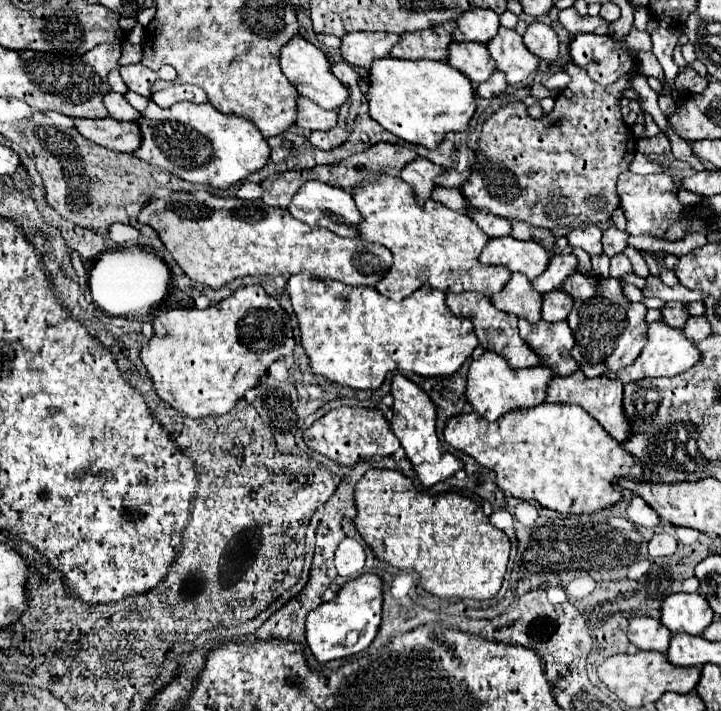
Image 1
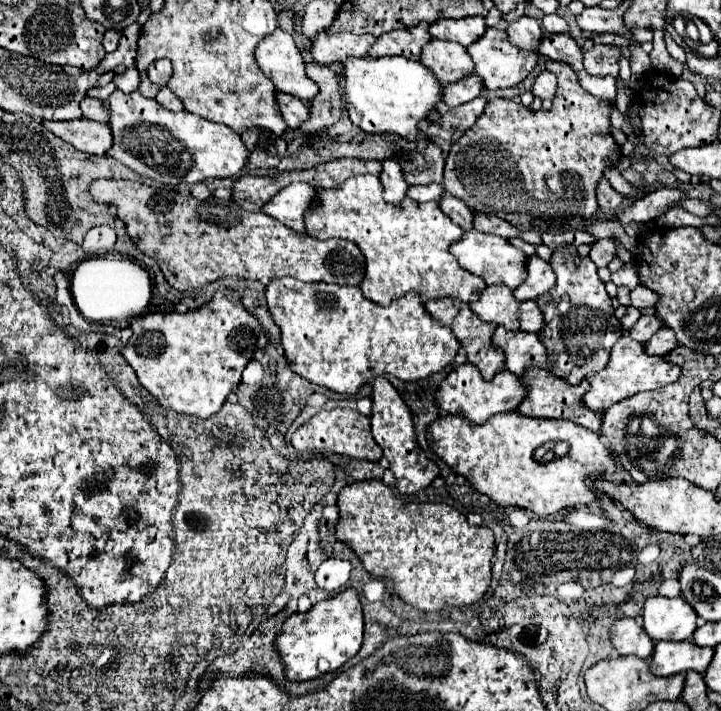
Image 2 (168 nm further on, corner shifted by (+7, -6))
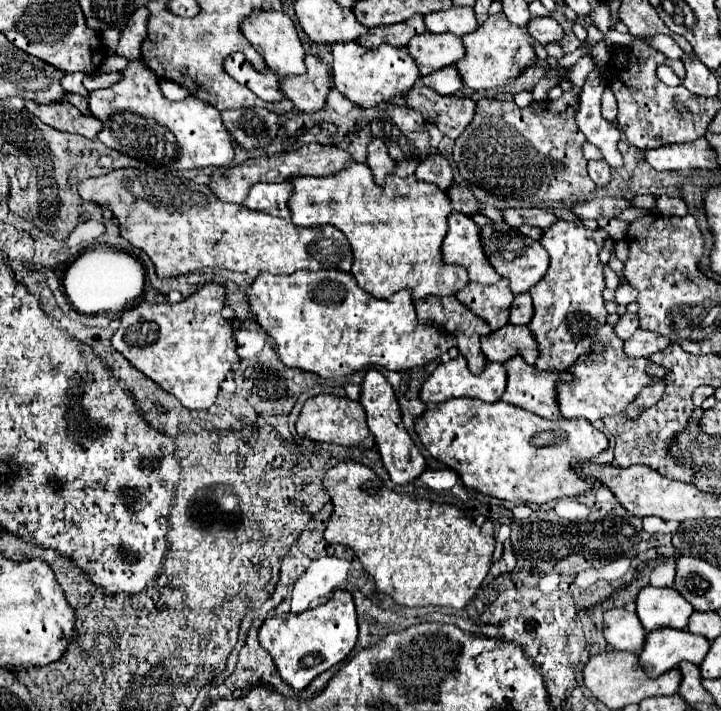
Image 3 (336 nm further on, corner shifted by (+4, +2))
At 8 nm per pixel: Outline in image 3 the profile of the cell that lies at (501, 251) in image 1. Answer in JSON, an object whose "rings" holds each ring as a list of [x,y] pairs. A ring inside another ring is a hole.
{"rings":[[[450,212],[448,216],[448,234],[442,242],[442,262],[464,266],[468,278],[484,286],[500,280],[496,270],[488,266],[488,258],[484,258],[480,228],[460,212]]]}

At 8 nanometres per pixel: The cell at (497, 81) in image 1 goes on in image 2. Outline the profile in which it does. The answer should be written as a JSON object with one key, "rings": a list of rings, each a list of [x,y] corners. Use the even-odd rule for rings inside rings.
{"rings":[[[471,74],[469,78],[463,78],[461,82],[451,82],[445,86],[445,106],[459,106],[473,98],[477,98],[483,92],[483,80],[477,74]]]}

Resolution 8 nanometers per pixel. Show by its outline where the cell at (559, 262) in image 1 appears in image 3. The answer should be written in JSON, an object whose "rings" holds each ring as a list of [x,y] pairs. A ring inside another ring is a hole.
{"rings":[[[492,222],[490,226],[482,226],[480,232],[484,252],[492,268],[510,280],[510,290],[514,294],[528,292],[540,278],[544,278],[544,270],[548,270],[548,252],[540,246],[540,242],[524,236],[520,230],[512,230],[510,226],[506,228],[506,222]]]}

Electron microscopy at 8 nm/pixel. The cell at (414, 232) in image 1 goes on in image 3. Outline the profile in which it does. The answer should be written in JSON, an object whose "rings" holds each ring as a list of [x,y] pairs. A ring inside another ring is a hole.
{"rings":[[[350,162],[338,174],[330,176],[296,176],[290,178],[294,192],[288,200],[288,208],[292,212],[292,222],[296,226],[336,226],[350,242],[354,262],[352,276],[356,278],[362,290],[368,290],[374,298],[390,298],[394,292],[406,288],[412,292],[412,298],[426,296],[454,296],[460,286],[468,284],[468,272],[462,266],[446,266],[442,264],[442,240],[448,230],[448,214],[452,206],[444,190],[424,180],[418,180],[414,174],[408,178],[400,178],[396,174],[388,174],[384,186],[372,182],[372,172],[366,164]]]}

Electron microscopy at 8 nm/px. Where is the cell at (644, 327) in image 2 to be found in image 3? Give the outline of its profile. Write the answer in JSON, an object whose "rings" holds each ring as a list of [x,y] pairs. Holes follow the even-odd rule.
{"rings":[[[624,312],[616,326],[614,326],[614,334],[620,338],[620,340],[628,340],[632,336],[632,332],[638,330],[638,322],[636,322],[636,314],[630,314],[630,312]]]}

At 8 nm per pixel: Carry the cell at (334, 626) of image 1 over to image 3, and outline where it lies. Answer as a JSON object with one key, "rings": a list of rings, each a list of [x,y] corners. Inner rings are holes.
{"rings":[[[336,590],[334,596],[322,606],[316,606],[316,608],[306,610],[302,614],[290,614],[288,612],[288,614],[268,618],[258,632],[258,640],[260,640],[260,646],[272,656],[280,678],[290,688],[304,690],[318,674],[322,674],[328,668],[332,668],[334,664],[342,662],[350,654],[350,650],[354,648],[354,644],[358,640],[358,624],[356,624],[356,608],[354,608],[352,594],[348,590]]]}

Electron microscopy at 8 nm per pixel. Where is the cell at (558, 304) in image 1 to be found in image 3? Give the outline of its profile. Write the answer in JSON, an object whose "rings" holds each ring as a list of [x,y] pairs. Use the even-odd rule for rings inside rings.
{"rings":[[[518,294],[514,296],[514,302],[510,306],[510,324],[528,324],[532,320],[532,300],[530,294]]]}

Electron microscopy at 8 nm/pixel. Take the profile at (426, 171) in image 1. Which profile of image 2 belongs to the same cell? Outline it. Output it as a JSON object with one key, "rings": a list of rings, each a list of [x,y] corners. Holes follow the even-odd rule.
{"rings":[[[393,158],[383,160],[383,172],[381,172],[379,180],[385,186],[385,190],[383,190],[385,202],[401,204],[403,198],[407,196],[407,190],[409,190],[409,184],[405,182],[405,174],[403,174],[401,164]]]}

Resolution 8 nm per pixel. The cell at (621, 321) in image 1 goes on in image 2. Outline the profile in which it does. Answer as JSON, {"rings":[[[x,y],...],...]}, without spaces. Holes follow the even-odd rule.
{"rings":[[[557,248],[553,252],[551,266],[557,274],[557,284],[543,296],[537,298],[537,304],[541,306],[545,314],[545,330],[539,334],[549,350],[549,360],[553,360],[553,374],[565,378],[569,384],[579,384],[587,378],[589,372],[601,372],[611,358],[611,348],[621,336],[621,324],[615,318],[613,306],[609,302],[609,294],[605,290],[605,284],[597,276],[597,266],[589,258],[579,258],[577,250],[561,250]]]}

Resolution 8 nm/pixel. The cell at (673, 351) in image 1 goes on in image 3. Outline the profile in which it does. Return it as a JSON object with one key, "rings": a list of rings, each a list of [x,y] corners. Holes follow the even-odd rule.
{"rings":[[[610,324],[600,326],[592,334],[592,342],[594,344],[590,352],[580,356],[568,368],[572,380],[556,384],[558,410],[564,418],[586,418],[590,422],[596,422],[606,416],[620,414],[644,386],[650,386],[654,380],[664,376],[664,370],[654,362],[648,362],[646,358],[628,358],[622,352],[622,340],[612,332]]]}

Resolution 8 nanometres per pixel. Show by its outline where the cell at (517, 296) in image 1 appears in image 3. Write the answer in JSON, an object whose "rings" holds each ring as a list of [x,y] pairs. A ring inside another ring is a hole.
{"rings":[[[504,278],[492,286],[480,286],[476,282],[470,282],[470,286],[464,286],[456,292],[456,298],[460,304],[470,308],[470,312],[486,320],[492,330],[508,324],[508,306],[512,304],[514,294]]]}

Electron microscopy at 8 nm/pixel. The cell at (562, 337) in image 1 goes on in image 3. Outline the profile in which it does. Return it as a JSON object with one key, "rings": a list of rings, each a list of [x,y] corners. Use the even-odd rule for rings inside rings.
{"rings":[[[502,326],[500,330],[482,338],[482,352],[488,362],[504,364],[508,358],[522,356],[526,364],[534,364],[538,358],[536,340],[526,326]]]}

